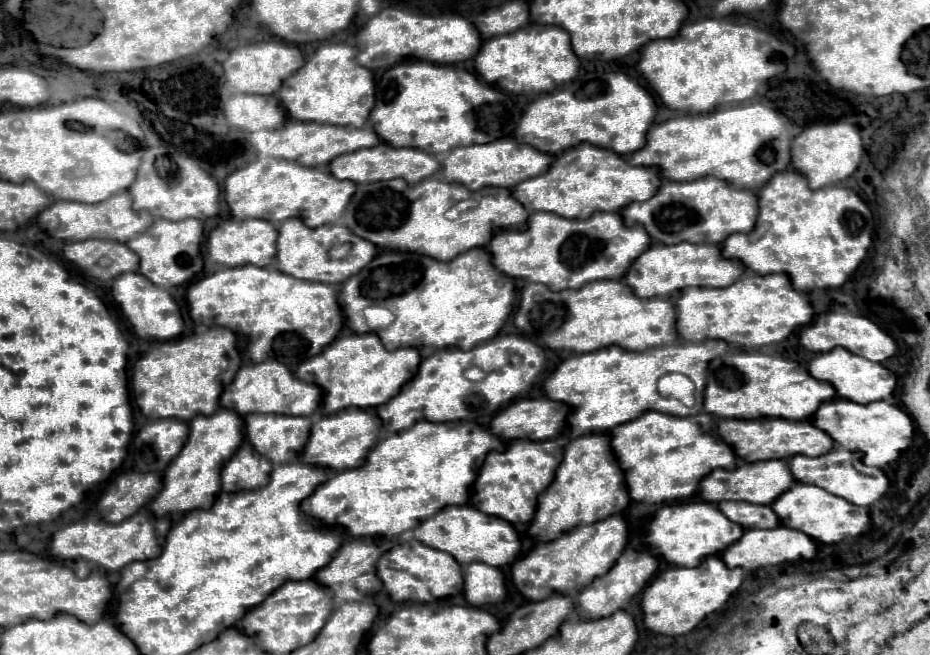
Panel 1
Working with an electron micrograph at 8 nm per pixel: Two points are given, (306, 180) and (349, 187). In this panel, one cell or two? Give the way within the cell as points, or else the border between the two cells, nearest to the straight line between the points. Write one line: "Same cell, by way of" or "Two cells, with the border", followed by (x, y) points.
Same cell, by way of (313, 190), (330, 187)

